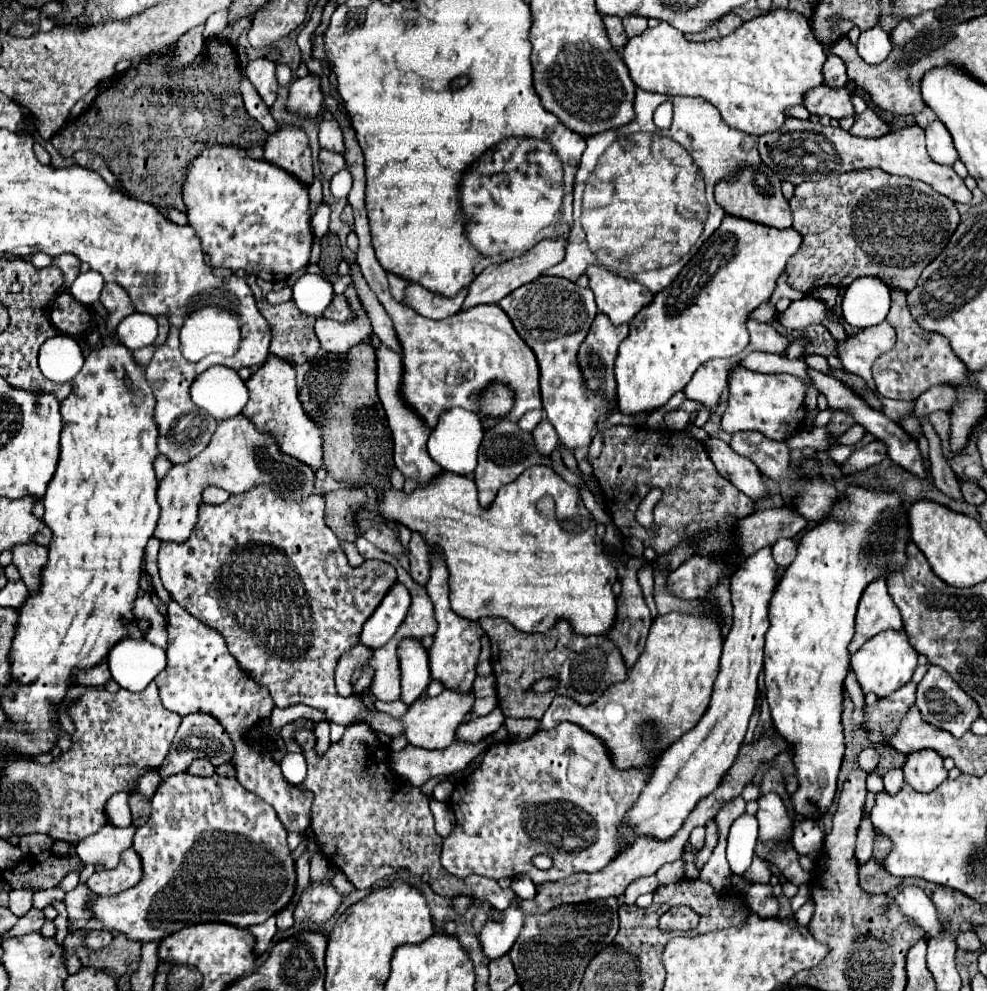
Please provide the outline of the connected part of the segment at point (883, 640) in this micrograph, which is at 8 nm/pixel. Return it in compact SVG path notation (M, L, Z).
M887 629L863 643L863 647L851 657L851 667L865 695L875 693L877 697L887 697L887 693L893 693L907 681L911 681L913 671L917 667L917 657L919 653L911 649L911 641L907 641L907 633L903 633L903 629Z

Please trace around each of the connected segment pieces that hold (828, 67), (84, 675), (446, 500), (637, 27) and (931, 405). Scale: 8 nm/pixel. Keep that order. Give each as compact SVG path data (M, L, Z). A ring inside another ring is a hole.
M829 55L827 57L827 61L823 65L823 75L825 75L825 83L831 85L831 87L847 85L847 81L849 81L849 77L847 77L847 65L837 55Z
M103 659L99 665L91 669L77 669L73 673L73 681L83 687L103 687L111 679L111 671L107 665L107 659Z
M533 465L511 485L503 485L489 509L479 505L473 480L455 473L443 473L443 477L437 477L425 487L417 487L411 495L395 489L387 491L383 503L377 505L377 511L389 521L401 521L411 531L419 531L429 545L437 543L441 547L449 569L451 609L459 617L469 621L503 617L525 633L547 631L563 617L579 635L603 635L615 621L615 595L611 591L611 585L617 581L615 565L605 555L601 539L597 543L593 517L583 505L577 487L565 483L547 465Z
M623 17L623 27L629 37L635 37L647 29L647 17Z
M937 385L925 391L915 403L915 417L933 413L933 411L947 411L951 413L957 403L959 389L955 385Z

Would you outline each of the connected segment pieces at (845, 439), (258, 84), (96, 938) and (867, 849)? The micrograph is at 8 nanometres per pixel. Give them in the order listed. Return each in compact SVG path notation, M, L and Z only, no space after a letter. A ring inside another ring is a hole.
M853 425L853 427L851 427L845 435L841 435L837 441L839 441L841 445L855 445L855 443L859 443L865 435L867 435L865 427L861 427L861 425Z
M253 59L247 63L247 77L259 91L261 99L267 107L273 105L277 95L277 77L275 77L275 61L271 59Z
M89 931L85 935L85 947L89 951L101 951L111 943L112 939L111 931Z
M862 817L855 847L855 857L859 865L866 863L872 858L874 838L875 833L870 818Z

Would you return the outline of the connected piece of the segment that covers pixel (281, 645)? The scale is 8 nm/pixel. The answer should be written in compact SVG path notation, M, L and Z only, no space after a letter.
M259 485L247 493L231 495L221 505L201 505L199 521L183 545L175 545L173 541L161 543L159 575L169 595L195 617L199 611L197 599L201 595L211 595L219 601L223 615L219 621L209 623L209 627L225 637L225 643L241 669L253 677L257 685L269 689L277 707L305 703L323 711L331 723L349 725L353 721L365 721L371 729L387 733L389 737L403 731L411 745L423 749L447 749L455 739L455 729L473 709L475 695L453 689L445 689L437 697L415 701L401 719L393 719L375 709L367 713L359 701L339 697L335 689L335 665L347 649L359 643L363 623L397 581L397 573L393 565L379 559L367 559L359 567L349 565L339 547L339 539L325 523L323 495L311 495L303 503L291 503L277 497L267 485Z

